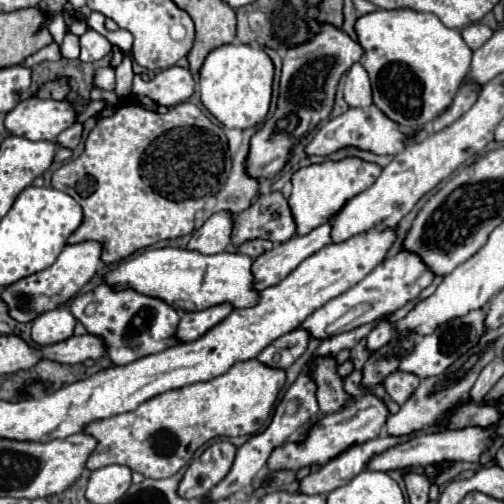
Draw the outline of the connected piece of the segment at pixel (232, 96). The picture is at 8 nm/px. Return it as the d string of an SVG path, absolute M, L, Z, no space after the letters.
M230 42L214 48L206 56L198 78L200 98L208 112L216 116L226 128L254 128L268 114L272 98L272 80L274 64L262 48Z

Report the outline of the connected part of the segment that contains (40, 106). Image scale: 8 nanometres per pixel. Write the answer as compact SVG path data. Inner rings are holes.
M28 98L18 102L14 110L6 114L4 126L14 136L28 140L54 140L62 130L74 124L74 106L70 102Z

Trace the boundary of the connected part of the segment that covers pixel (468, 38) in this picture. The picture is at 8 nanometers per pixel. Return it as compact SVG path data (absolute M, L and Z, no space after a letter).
M480 22L462 28L462 38L464 38L464 42L468 44L468 48L472 48L472 50L480 48L490 36L492 36L492 30L490 30L488 26L480 24Z

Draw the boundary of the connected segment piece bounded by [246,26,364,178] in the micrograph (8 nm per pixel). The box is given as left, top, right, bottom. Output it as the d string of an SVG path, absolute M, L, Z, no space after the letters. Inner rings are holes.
M322 26L306 46L286 50L276 112L250 138L250 152L246 158L246 174L250 174L250 178L274 178L284 168L292 156L292 146L330 116L340 76L358 62L362 54L364 50L360 44L346 32L334 30L334 26Z

